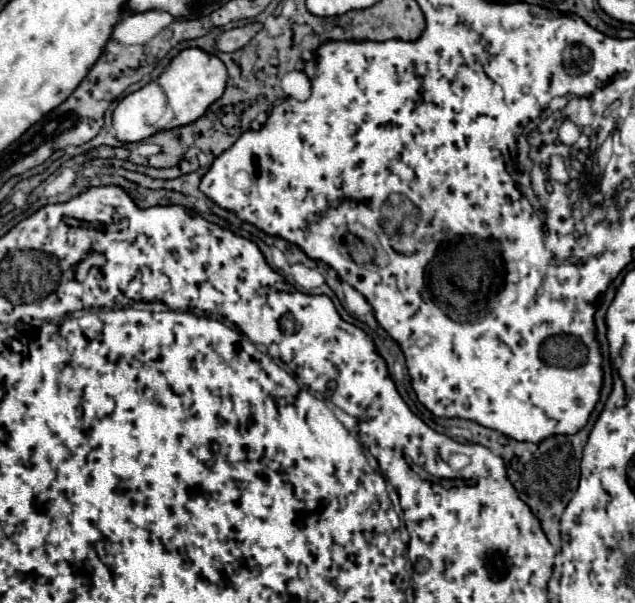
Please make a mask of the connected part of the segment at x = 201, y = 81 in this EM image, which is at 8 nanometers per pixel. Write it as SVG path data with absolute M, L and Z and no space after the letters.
M188 48L182 50L168 66L168 70L158 76L154 82L146 84L144 88L128 94L114 110L112 128L120 142L140 142L150 138L160 130L170 130L178 126L192 124L198 120L208 106L222 96L226 88L226 66L220 58L198 50Z

